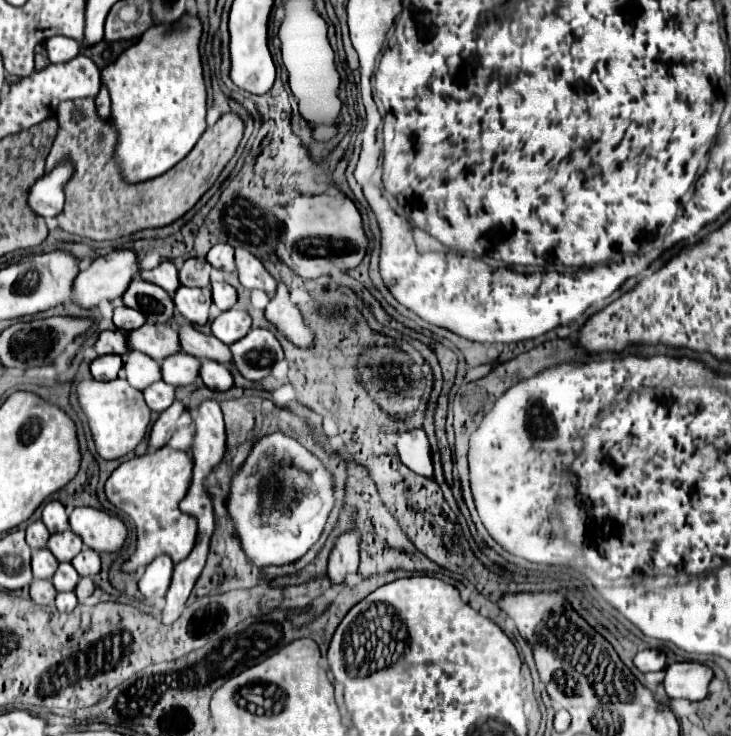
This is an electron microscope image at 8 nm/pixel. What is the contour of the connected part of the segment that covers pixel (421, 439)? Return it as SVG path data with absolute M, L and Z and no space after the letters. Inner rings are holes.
M412 430L406 434L400 434L398 442L398 452L402 462L414 470L420 476L434 478L434 466L432 466L432 452L430 452L430 442L424 430Z

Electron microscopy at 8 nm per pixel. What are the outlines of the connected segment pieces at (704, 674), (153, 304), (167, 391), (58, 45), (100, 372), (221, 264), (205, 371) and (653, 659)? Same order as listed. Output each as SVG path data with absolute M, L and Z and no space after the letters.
M674 662L666 668L664 688L670 698L704 700L708 696L708 684L714 672L710 666L700 662Z
M134 280L126 294L124 294L124 304L128 308L134 308L142 312L148 320L156 322L172 322L174 318L174 302L172 298L158 286L146 280Z
M154 382L152 386L148 386L144 390L144 398L146 398L146 404L150 406L150 410L154 412L164 412L172 402L174 402L174 386L166 384L166 382Z
M52 36L46 40L46 52L52 64L66 62L80 54L80 42L68 36Z
M106 354L106 356L98 356L92 366L90 366L90 372L96 380L114 380L118 378L118 372L122 368L122 356L118 354Z
M216 244L210 248L206 260L210 260L210 264L218 270L232 272L234 270L234 248L230 244Z
M212 360L202 362L200 376L210 390L218 390L218 392L230 390L232 384L234 384L234 378L232 378L230 370L224 364L218 364L218 362L212 362Z
M642 650L636 654L634 664L642 672L656 672L666 668L666 654L662 650Z

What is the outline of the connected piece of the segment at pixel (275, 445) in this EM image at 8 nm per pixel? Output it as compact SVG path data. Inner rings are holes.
M282 432L260 438L254 444L254 450L244 462L242 470L238 470L238 474L232 478L232 494L228 498L228 510L236 524L236 532L242 540L244 552L248 554L252 564L256 564L258 568L290 564L290 562L296 562L300 556L304 556L310 550L310 546L320 538L332 506L334 506L334 496L332 496L330 472L322 466L322 462L318 462L316 456L312 456L294 438ZM278 464L286 464L304 472L307 488L298 496L294 496L294 500L290 500L288 510L282 510L276 514L272 512L270 518L264 518L262 516L262 484L272 474L274 466Z

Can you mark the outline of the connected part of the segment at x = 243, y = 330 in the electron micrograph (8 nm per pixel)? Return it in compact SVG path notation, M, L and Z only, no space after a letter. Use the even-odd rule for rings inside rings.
M226 310L212 322L212 334L222 340L224 344L234 344L236 340L244 338L250 330L252 318L244 310Z

